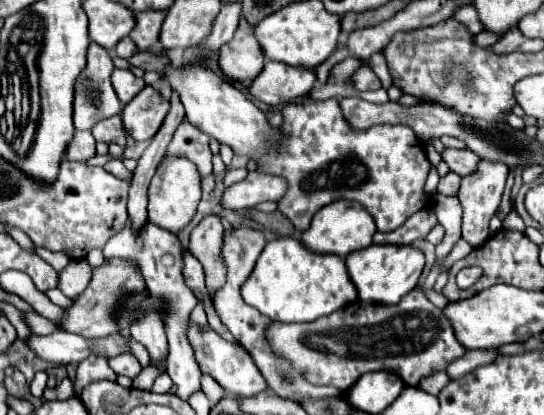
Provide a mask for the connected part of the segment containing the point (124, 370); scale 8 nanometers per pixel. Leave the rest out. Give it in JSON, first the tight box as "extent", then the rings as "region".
{"extent":[109,353,141,377],"region":[[[121,353],[121,355],[117,355],[117,357],[113,357],[111,361],[109,361],[109,365],[113,367],[113,371],[117,373],[117,375],[127,375],[127,377],[137,377],[139,373],[141,373],[141,363],[139,363],[139,359],[135,357],[135,355],[131,355],[131,353]]]}

